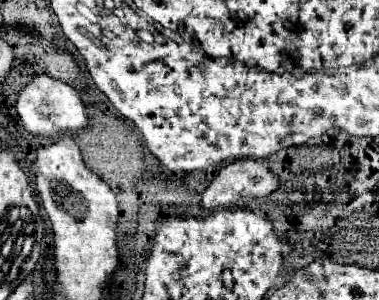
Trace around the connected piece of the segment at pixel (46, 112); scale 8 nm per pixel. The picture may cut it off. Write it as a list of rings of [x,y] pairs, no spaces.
[[[42,72],[34,74],[34,78],[18,94],[16,110],[18,110],[18,116],[24,122],[26,130],[42,136],[46,140],[56,140],[60,134],[70,134],[88,124],[86,108],[84,108],[84,102],[80,100],[80,94],[70,84],[50,78],[48,74],[42,74]]]

